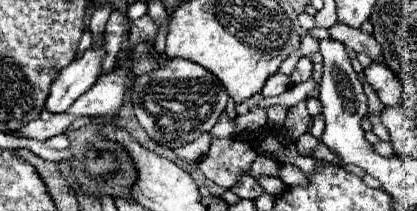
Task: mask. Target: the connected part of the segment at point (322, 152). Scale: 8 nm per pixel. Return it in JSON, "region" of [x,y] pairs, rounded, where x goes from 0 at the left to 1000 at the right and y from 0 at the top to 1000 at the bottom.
{"region":[[[772,673],[763,687],[763,701],[753,720],[746,720],[741,739],[753,749],[767,749],[767,758],[777,758],[789,768],[796,782],[820,782],[820,758],[808,739],[801,739],[796,720],[779,692]]]}

